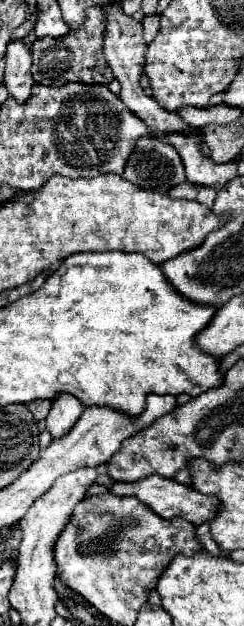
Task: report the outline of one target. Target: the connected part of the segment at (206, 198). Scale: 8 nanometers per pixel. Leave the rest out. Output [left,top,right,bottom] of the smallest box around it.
[197,186,217,206]

